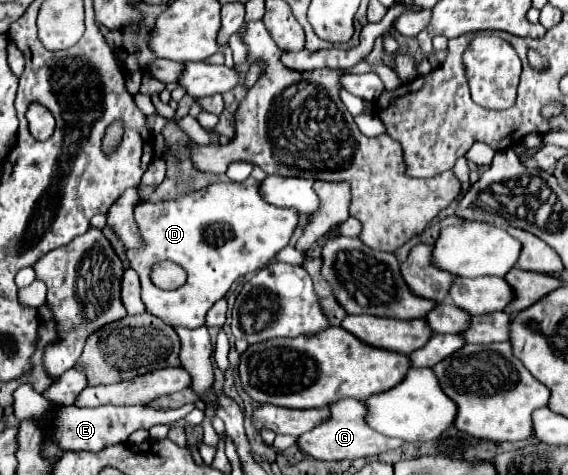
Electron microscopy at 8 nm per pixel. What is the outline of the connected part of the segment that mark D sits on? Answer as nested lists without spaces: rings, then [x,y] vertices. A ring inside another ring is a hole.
[[[253,177],[241,183],[213,183],[177,201],[145,201],[135,209],[135,219],[141,221],[145,249],[127,251],[127,257],[141,277],[143,303],[151,315],[161,317],[171,327],[183,325],[195,329],[205,325],[207,311],[227,295],[237,277],[259,271],[287,247],[299,223],[299,213],[267,203],[259,193],[259,185]],[[159,261],[179,263],[187,273],[185,285],[175,291],[155,287],[149,273],[153,263]]]

